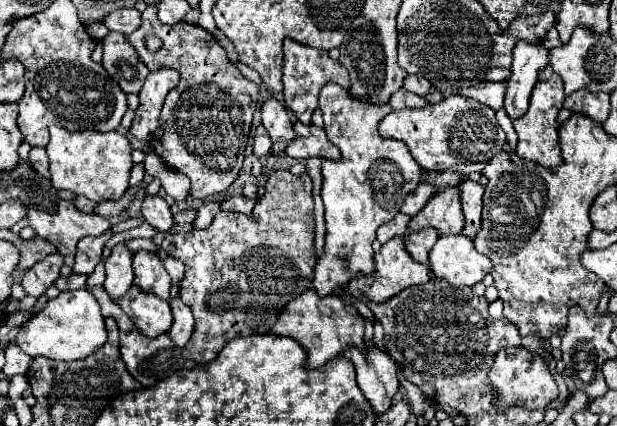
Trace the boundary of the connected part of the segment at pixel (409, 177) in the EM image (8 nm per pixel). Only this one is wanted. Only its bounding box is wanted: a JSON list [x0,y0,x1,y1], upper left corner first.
[313,84,423,296]

